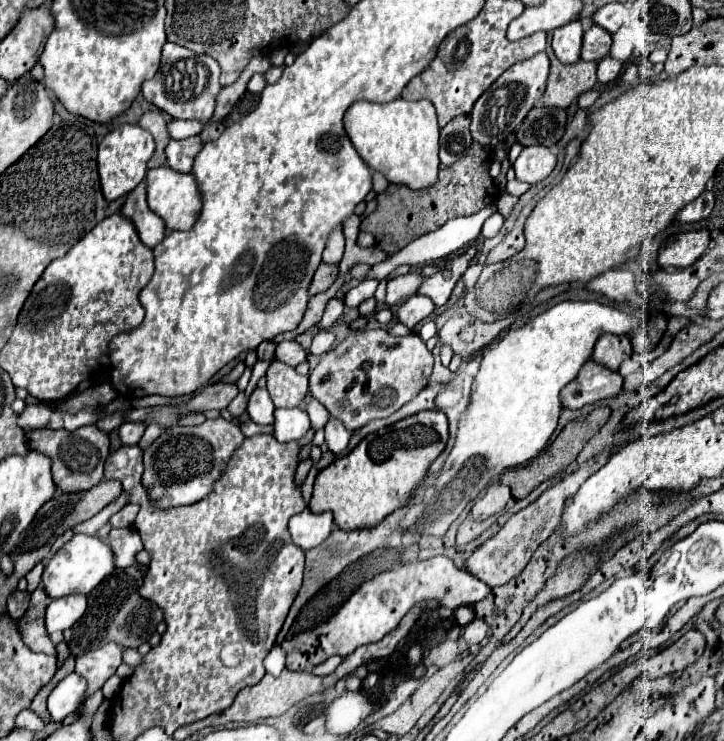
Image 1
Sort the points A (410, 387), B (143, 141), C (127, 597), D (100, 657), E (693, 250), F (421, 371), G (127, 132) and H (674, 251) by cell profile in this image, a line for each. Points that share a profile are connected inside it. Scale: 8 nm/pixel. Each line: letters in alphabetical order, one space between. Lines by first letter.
A F
B G
C
D
E H

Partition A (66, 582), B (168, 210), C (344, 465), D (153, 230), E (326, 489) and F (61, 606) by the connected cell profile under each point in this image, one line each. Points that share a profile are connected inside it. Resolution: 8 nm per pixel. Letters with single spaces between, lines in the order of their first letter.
A
B
C E
D
F

